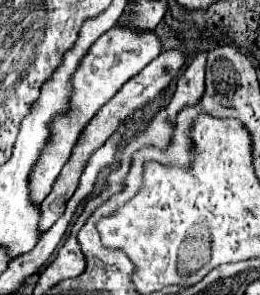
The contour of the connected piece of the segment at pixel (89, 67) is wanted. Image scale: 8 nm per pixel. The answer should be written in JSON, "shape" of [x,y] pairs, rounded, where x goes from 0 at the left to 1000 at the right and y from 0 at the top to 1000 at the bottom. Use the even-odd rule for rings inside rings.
{"shape":[[[450,85],[419,98],[419,112],[396,112],[350,153],[335,186],[312,200],[296,241],[273,254],[265,369],[235,390],[212,390],[212,403],[196,410],[188,424],[196,471],[112,586],[112,661],[127,688],[158,688],[188,661],[227,580],[265,539],[265,505],[281,505],[312,437],[342,417],[358,383],[373,383],[373,369],[388,369],[388,356],[419,342],[419,329],[435,329],[435,315],[450,315],[450,302],[465,302],[481,275],[527,254],[612,180],[619,180],[619,146],[596,112],[512,112],[512,98],[504,112],[481,112],[481,98],[450,98]]]}

